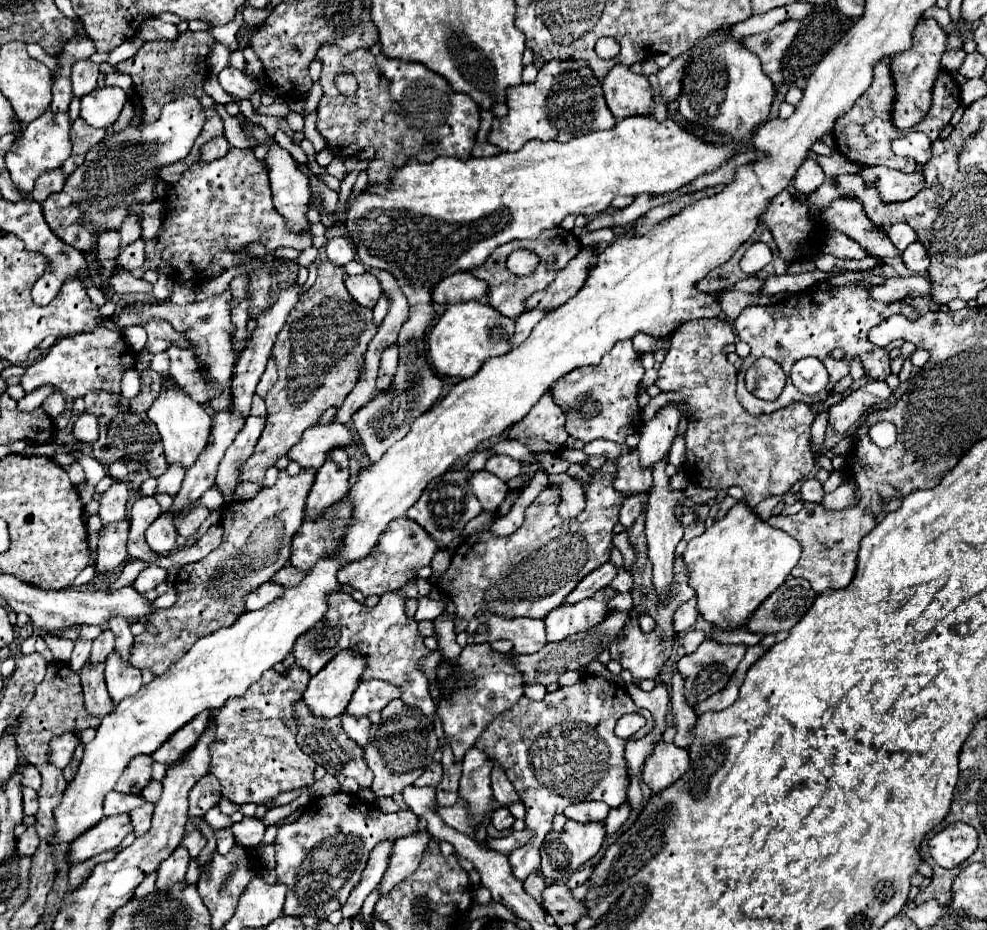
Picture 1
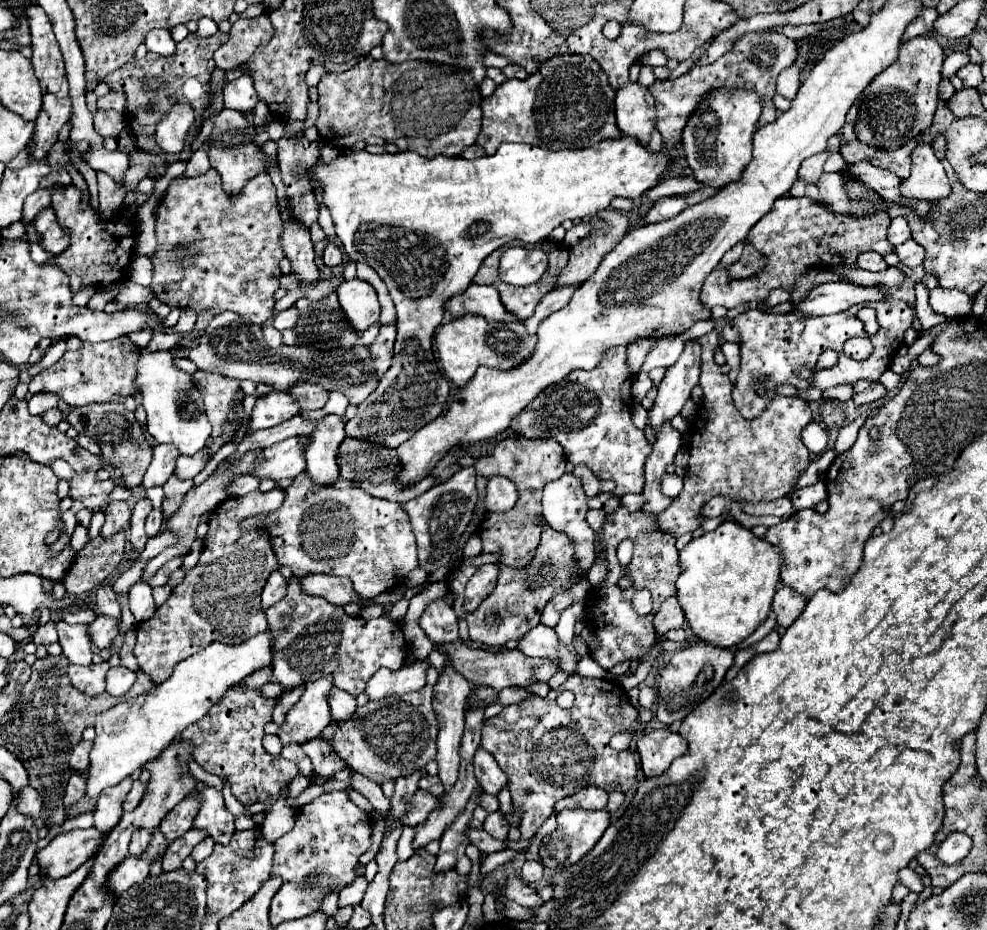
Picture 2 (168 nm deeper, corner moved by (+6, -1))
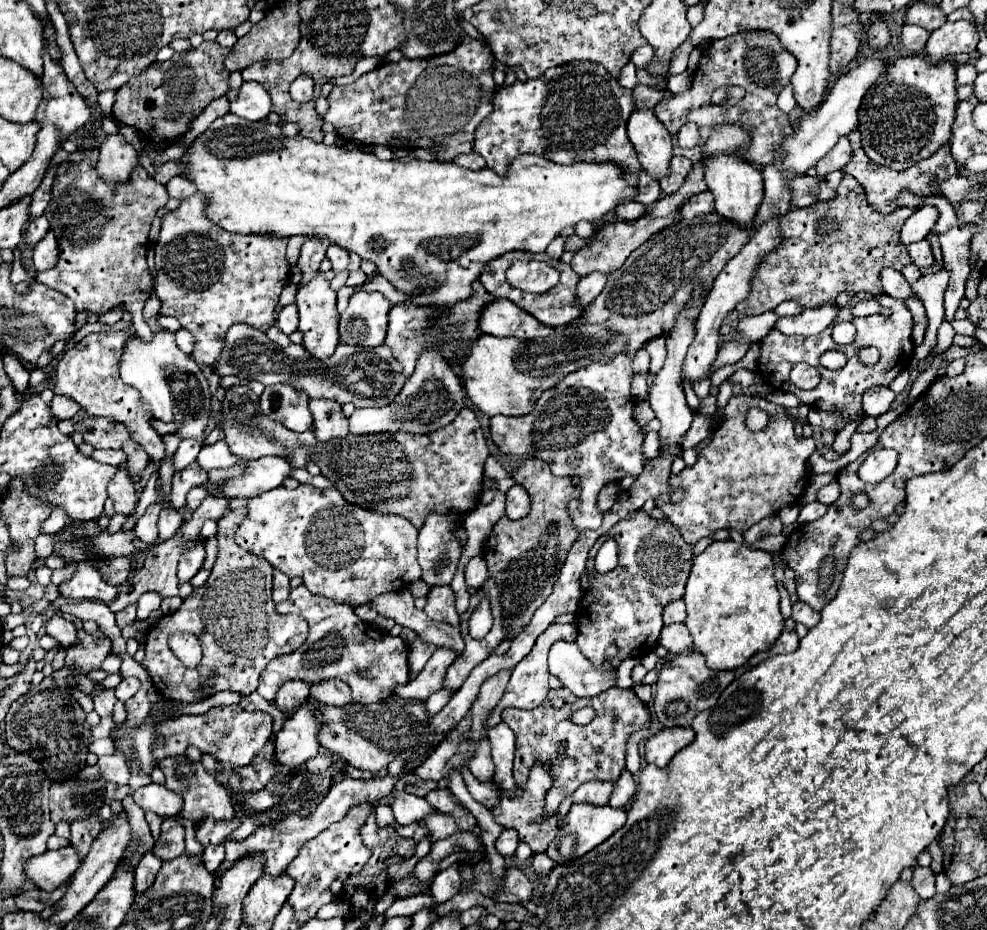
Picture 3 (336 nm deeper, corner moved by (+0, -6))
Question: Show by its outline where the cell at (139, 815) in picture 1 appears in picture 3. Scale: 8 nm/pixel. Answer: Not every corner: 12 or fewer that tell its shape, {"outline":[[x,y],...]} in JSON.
{"outline":[[147,852],[135,868],[135,894],[151,888],[163,862]]}

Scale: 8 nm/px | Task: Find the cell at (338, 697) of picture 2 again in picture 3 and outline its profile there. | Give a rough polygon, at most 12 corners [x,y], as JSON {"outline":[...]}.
{"outline":[[341,680],[311,684],[311,698],[345,706],[351,692]]}

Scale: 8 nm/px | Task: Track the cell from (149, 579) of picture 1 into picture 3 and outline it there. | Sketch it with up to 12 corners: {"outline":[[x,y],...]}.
{"outline":[[203,540],[179,558],[179,580],[189,582],[205,560]]}

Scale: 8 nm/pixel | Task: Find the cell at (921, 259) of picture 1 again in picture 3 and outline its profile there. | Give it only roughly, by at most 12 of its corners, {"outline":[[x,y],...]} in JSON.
{"outline":[[927,240],[907,246],[919,268],[933,266],[933,252]]}

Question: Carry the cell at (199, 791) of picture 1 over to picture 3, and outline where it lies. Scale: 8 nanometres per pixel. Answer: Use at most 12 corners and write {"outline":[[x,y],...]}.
{"outline":[[171,818],[161,824],[161,836],[151,852],[163,862],[181,856],[185,830]]}

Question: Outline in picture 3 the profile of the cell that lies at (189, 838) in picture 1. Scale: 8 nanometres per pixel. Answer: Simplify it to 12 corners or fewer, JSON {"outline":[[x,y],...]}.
{"outline":[[223,844],[207,846],[203,862],[209,872],[215,872],[225,858]]}

